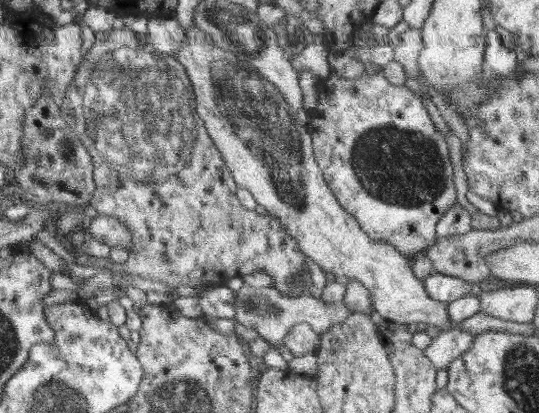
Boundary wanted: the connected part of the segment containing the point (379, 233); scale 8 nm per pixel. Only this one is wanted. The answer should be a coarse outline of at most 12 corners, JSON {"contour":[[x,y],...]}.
{"contour":[[382,71],[320,83],[315,157],[410,258],[458,204],[446,135]]}

